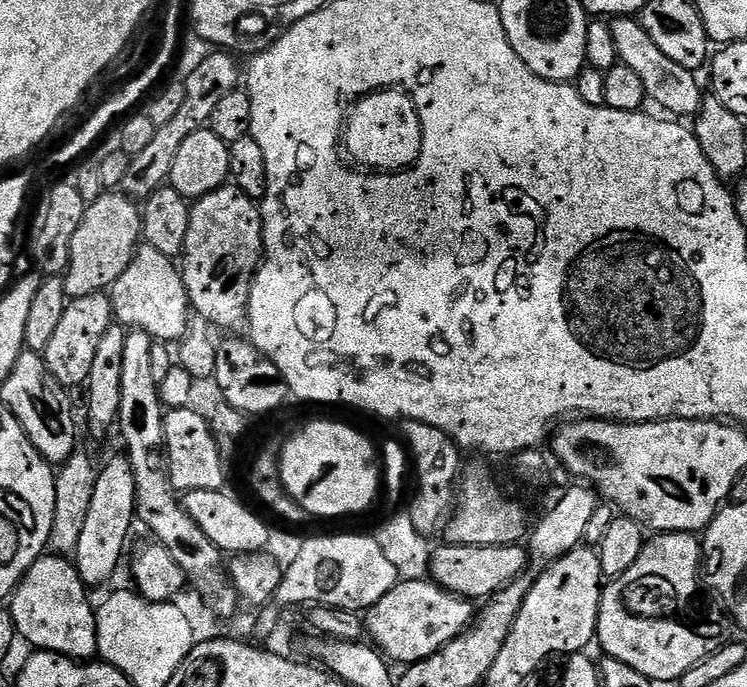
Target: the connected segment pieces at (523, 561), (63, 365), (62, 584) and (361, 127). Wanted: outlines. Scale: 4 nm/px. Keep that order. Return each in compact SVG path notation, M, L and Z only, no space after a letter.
M445 543L444 548L431 553L430 576L441 588L473 602L487 601L495 592L501 592L518 577L525 575L530 557L520 544L470 546Z
M104 292L69 299L68 309L62 314L62 322L50 338L50 346L46 346L42 354L52 379L57 384L83 385L87 381L90 366L94 362L94 354L98 350L98 342L102 342L102 334L106 334L112 323L114 323L112 301Z
M45 554L30 566L30 570L20 579L20 584L10 597L10 615L16 635L21 641L33 644L33 649L41 652L57 652L72 660L88 662L97 655L96 608L88 601L89 589L82 582L75 563L60 554Z
M381 88L378 92L369 92L367 96L360 97L351 105L342 133L343 147L346 152L346 147L348 147L349 154L360 163L357 165L368 170L379 170L384 174L411 168L420 159L423 141L422 122L418 110L411 98L408 97L407 92L401 92L399 88Z

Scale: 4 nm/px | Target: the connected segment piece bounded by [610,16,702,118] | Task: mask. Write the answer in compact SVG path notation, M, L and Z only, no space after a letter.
M622 16L613 19L610 27L614 36L617 61L630 70L634 70L634 74L638 74L638 78L642 78L642 86L646 86L648 100L656 103L660 108L665 108L668 112L673 112L673 114L668 113L673 117L695 117L696 113L700 111L702 99L700 84L696 81L697 73L686 66L678 66L678 62L673 62L671 58L666 58L666 54L662 54L662 50L658 50L658 46L654 46L650 34L646 34L639 19Z

